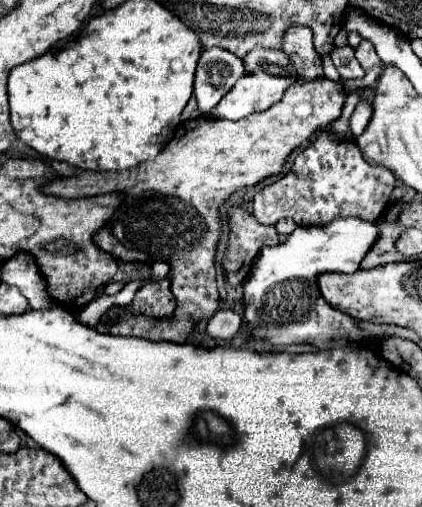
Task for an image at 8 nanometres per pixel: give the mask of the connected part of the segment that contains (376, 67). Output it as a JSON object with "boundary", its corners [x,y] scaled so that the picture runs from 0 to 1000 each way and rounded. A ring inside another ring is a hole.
{"boundary":[[[860,79],[846,95],[841,95],[841,114],[851,118],[851,126],[860,130],[865,138],[865,154],[860,154],[860,170],[865,174],[879,174],[893,154],[903,150],[903,138],[908,138],[908,122],[898,118],[884,87],[874,87],[874,79]]]}

